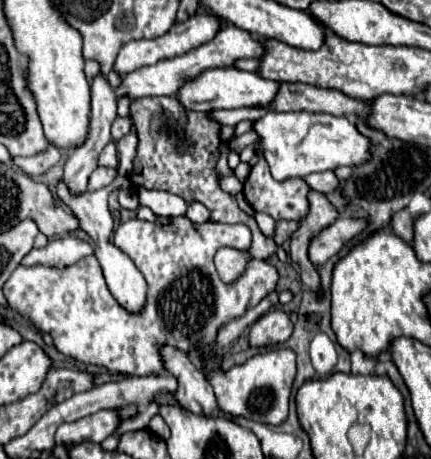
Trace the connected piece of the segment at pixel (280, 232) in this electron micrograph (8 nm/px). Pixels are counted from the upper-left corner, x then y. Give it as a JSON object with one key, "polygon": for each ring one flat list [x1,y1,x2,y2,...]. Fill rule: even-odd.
{"polygon":[[279,220,279,222,275,224,275,236,273,236,273,240,275,240,277,244,283,244,283,240,287,240,287,238,291,236,291,232,295,232,295,228,297,228,297,226,299,226,297,222]]}

